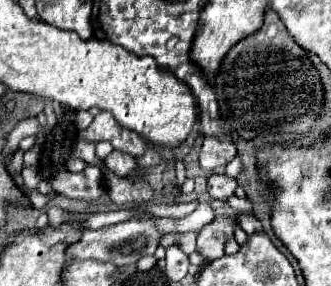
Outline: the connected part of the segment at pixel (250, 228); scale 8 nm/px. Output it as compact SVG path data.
M239 215L239 227L247 233L247 235L253 235L257 231L263 231L261 223L253 217L253 215Z

